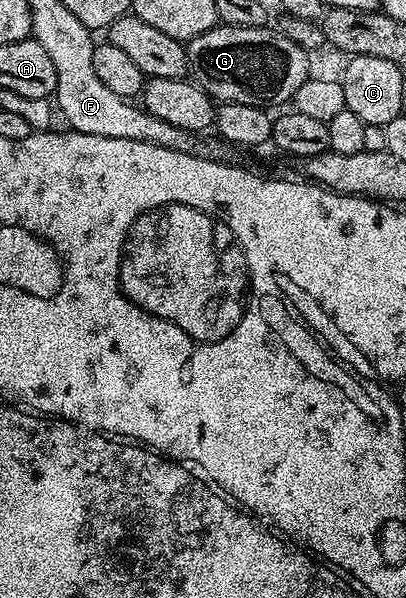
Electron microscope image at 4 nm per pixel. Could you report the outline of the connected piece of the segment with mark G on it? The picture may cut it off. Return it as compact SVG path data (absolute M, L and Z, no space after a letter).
M217 24L202 32L202 36L191 38L186 44L188 69L196 85L220 104L233 102L273 108L279 102L291 103L294 92L310 77L310 54L279 29L268 29L267 25Z

